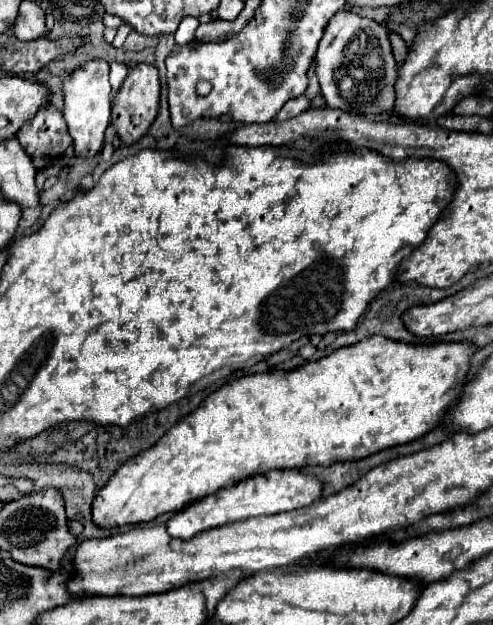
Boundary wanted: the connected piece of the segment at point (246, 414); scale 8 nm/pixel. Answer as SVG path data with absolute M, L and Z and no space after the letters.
M369 336L353 346L345 346L335 350L333 354L317 360L317 362L307 362L291 372L269 372L269 374L251 374L251 376L243 376L235 382L229 382L221 388L217 388L215 392L211 392L195 412L191 412L189 416L185 416L181 422L177 422L165 436L159 438L159 442L143 452L139 452L137 456L125 460L115 474L107 480L107 484L97 490L95 500L93 500L93 522L99 528L115 528L115 526L125 526L125 524L139 524L139 522L149 522L155 520L159 514L165 512L177 512L181 510L181 506L187 506L189 502L195 502L197 498L203 498L205 494L213 494L213 490L219 490L221 486L233 486L233 482L239 482L241 478L247 478L249 474L265 474L265 470L273 470L273 468L305 468L305 466L329 466L333 462L345 462L345 460L361 460L365 456L371 456L379 450L397 446L397 444L405 444L411 440L417 440L419 436L431 432L437 422L443 418L445 410L449 404L453 404L457 400L457 394L461 392L461 386L465 382L467 370L469 370L469 360L475 354L475 346L465 342L437 342L437 344L405 344L405 342L395 342L389 340L385 336Z

